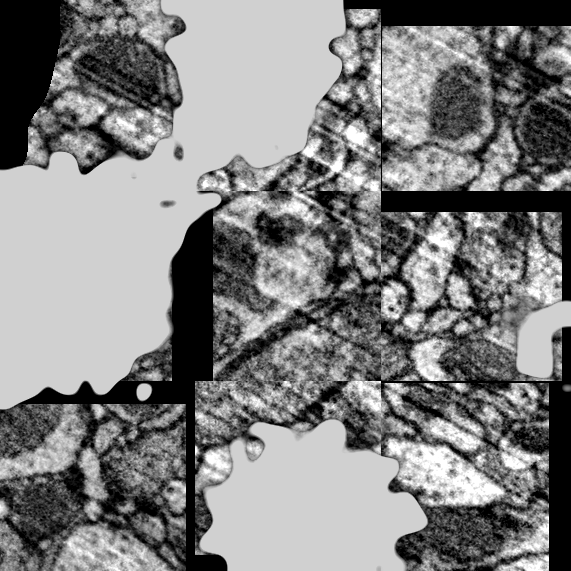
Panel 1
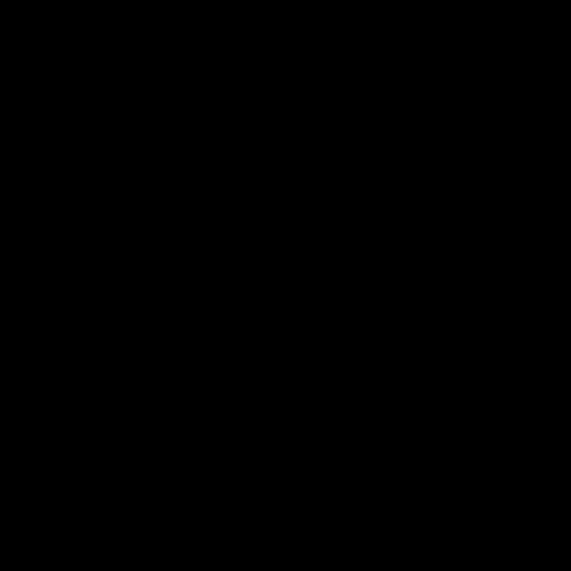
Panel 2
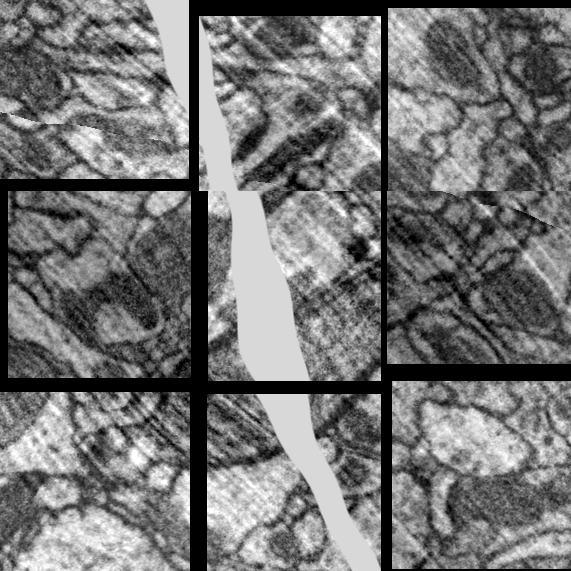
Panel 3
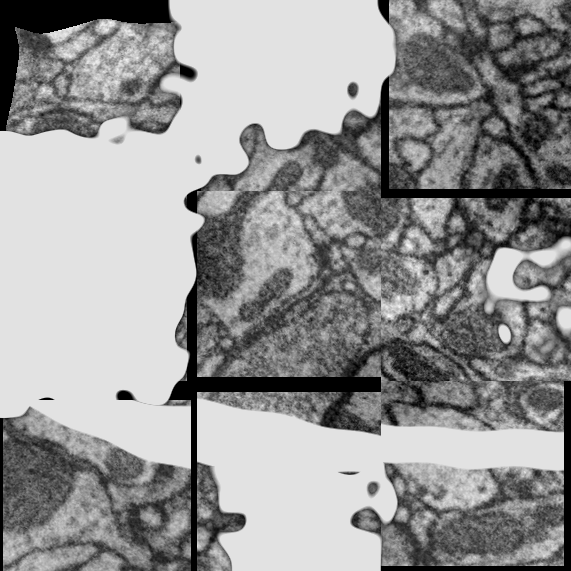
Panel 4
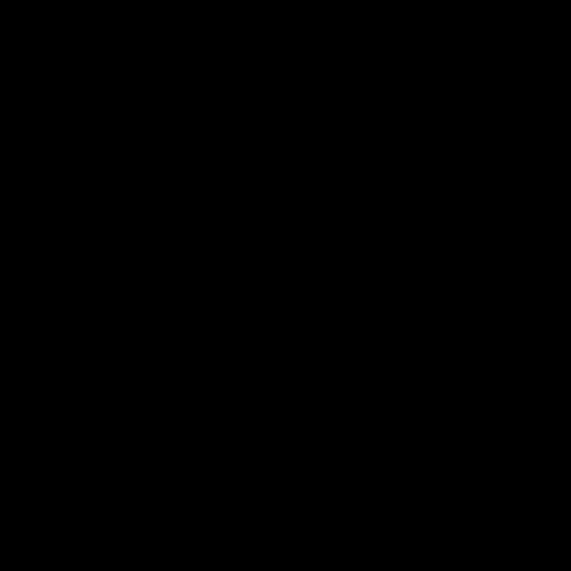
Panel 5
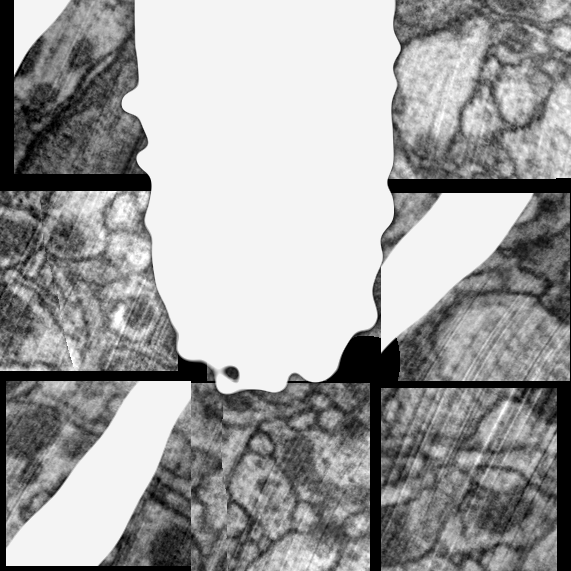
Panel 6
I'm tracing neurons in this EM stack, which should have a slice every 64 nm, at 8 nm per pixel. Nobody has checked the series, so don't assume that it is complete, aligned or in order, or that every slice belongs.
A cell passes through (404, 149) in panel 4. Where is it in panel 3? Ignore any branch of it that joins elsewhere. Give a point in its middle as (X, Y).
(439, 144)

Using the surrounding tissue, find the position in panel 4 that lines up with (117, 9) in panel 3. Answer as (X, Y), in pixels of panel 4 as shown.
(143, 59)

